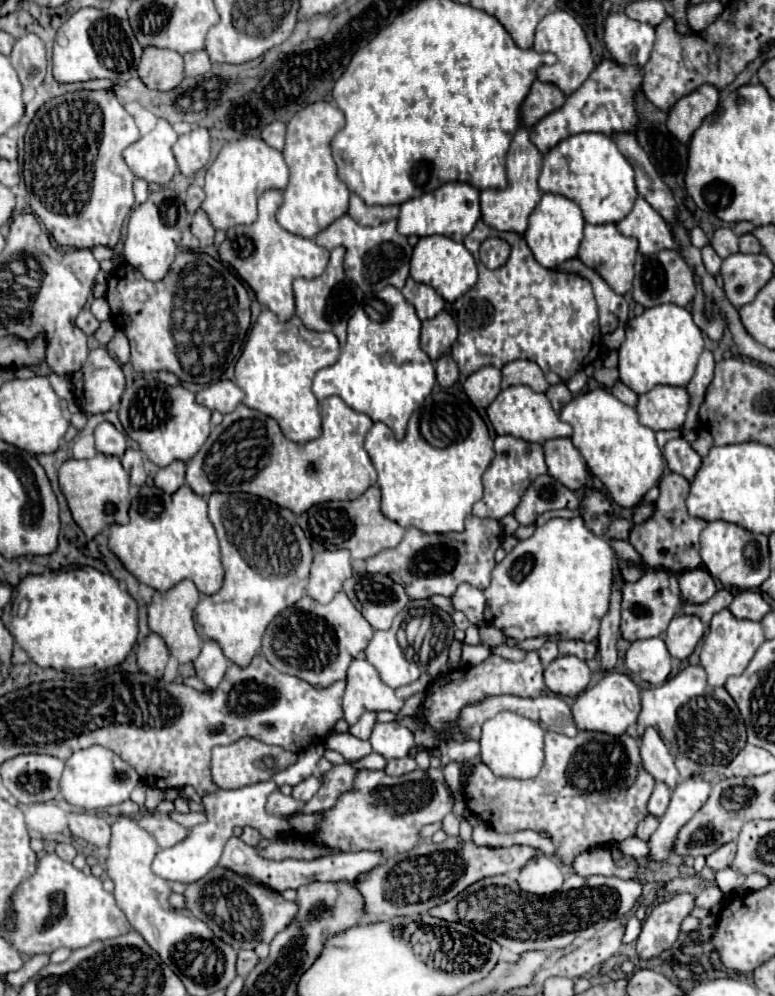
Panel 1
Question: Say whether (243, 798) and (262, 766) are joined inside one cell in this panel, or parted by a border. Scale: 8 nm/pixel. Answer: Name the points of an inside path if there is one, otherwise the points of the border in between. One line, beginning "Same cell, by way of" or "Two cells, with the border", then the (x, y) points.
Two cells, with the border (218, 789), (238, 790), (239, 788), (268, 780), (277, 772), (286, 770), (295, 764), (298, 760), (297, 754)

